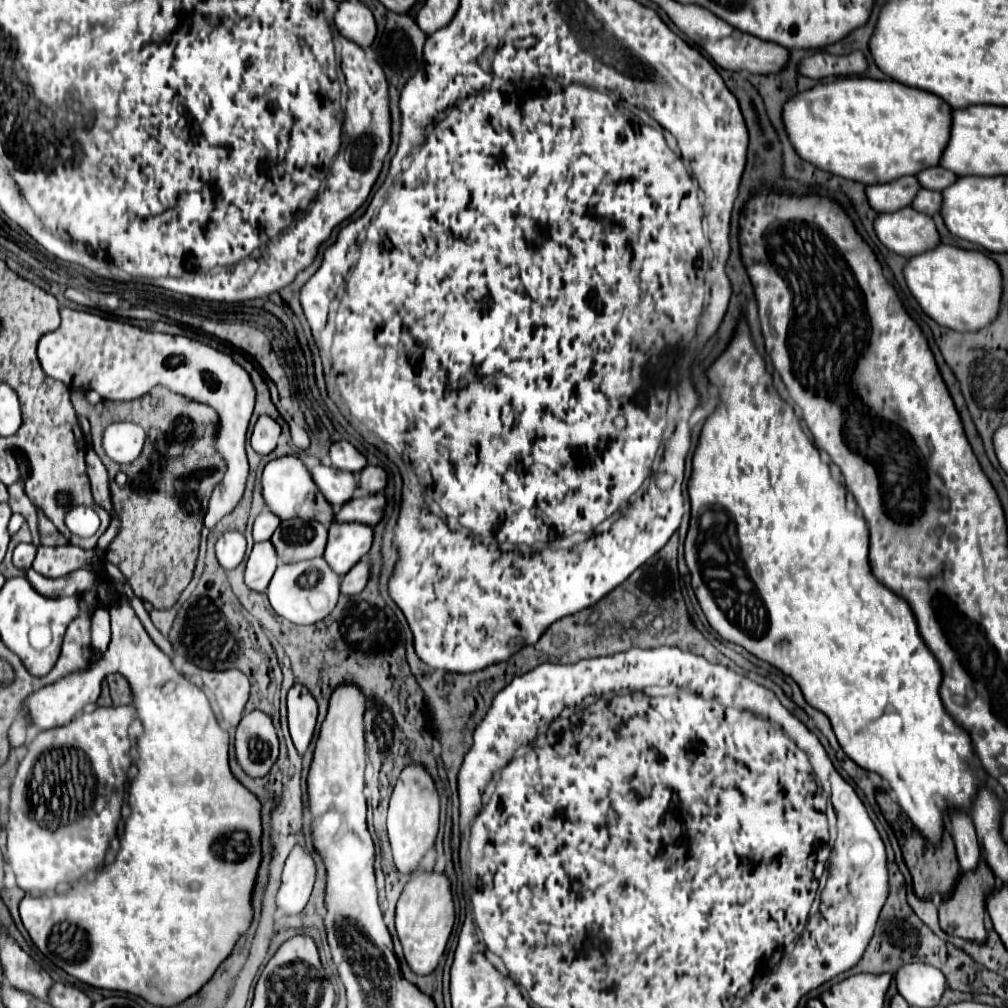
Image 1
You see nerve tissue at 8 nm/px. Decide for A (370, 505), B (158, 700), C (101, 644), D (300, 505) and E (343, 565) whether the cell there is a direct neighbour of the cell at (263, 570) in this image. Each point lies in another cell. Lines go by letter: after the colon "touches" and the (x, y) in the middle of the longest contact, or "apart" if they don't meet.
A: apart
B: apart
C: apart
D: apart
E: apart

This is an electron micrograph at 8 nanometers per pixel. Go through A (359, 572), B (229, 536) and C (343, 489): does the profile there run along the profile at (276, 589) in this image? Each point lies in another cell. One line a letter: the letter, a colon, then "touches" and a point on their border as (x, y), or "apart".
A: touches (339, 586)
B: apart
C: apart

